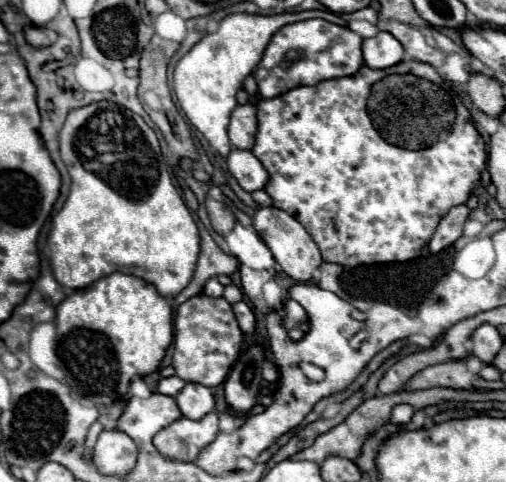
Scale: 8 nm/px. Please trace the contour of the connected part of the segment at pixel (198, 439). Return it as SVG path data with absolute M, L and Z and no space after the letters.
M208 412L202 420L180 418L154 436L154 446L160 456L170 460L194 462L206 444L218 436L218 416Z

